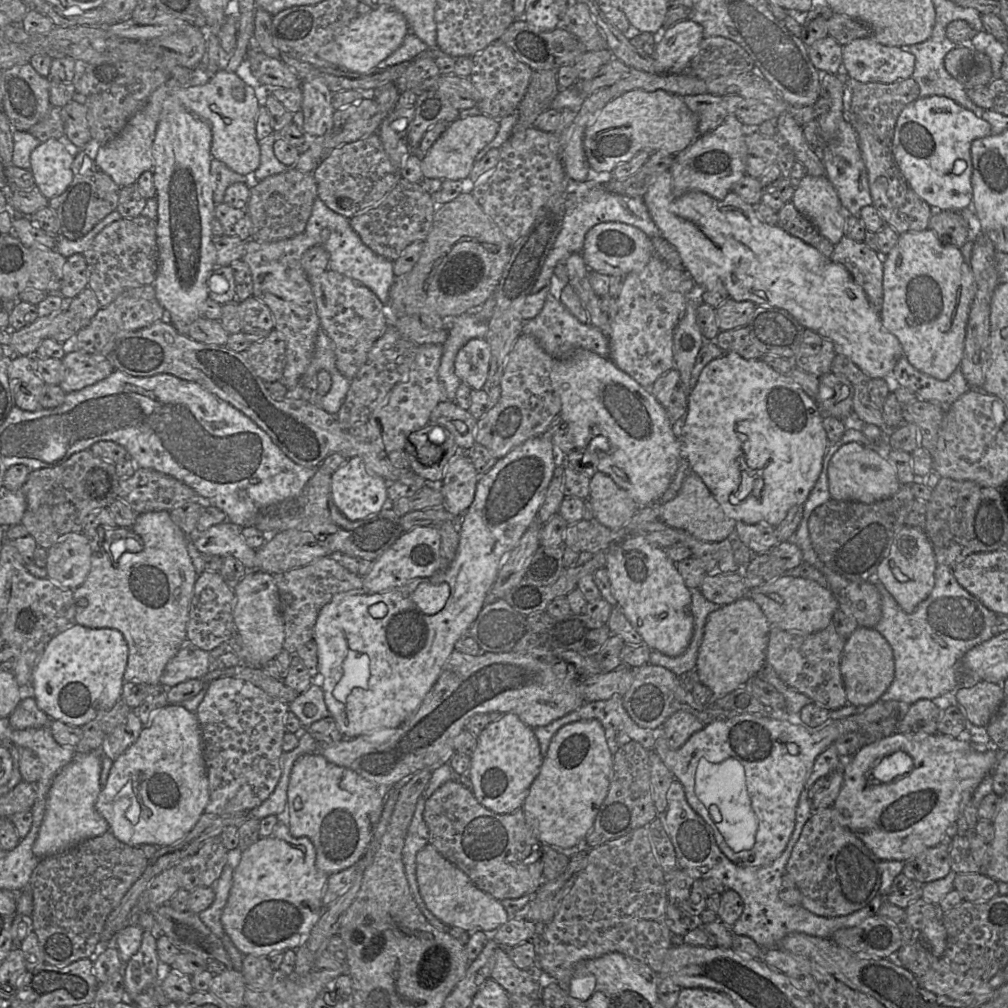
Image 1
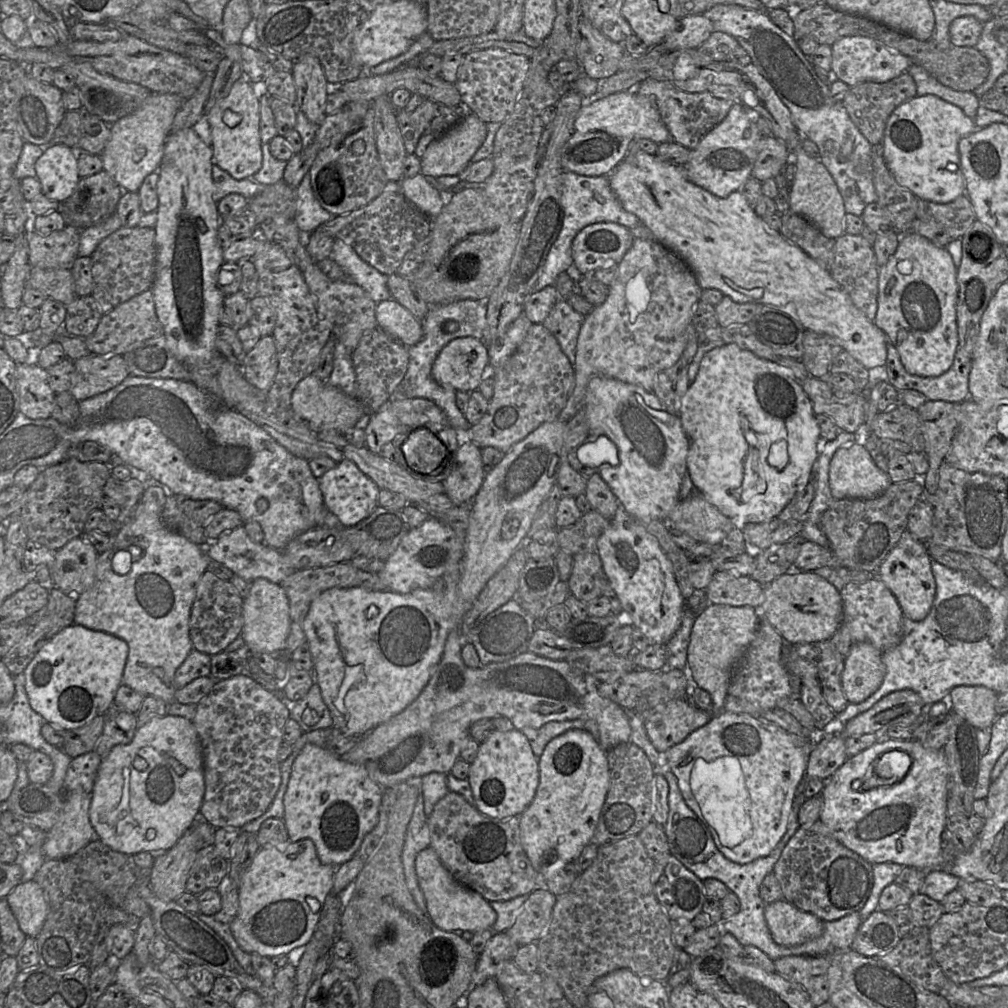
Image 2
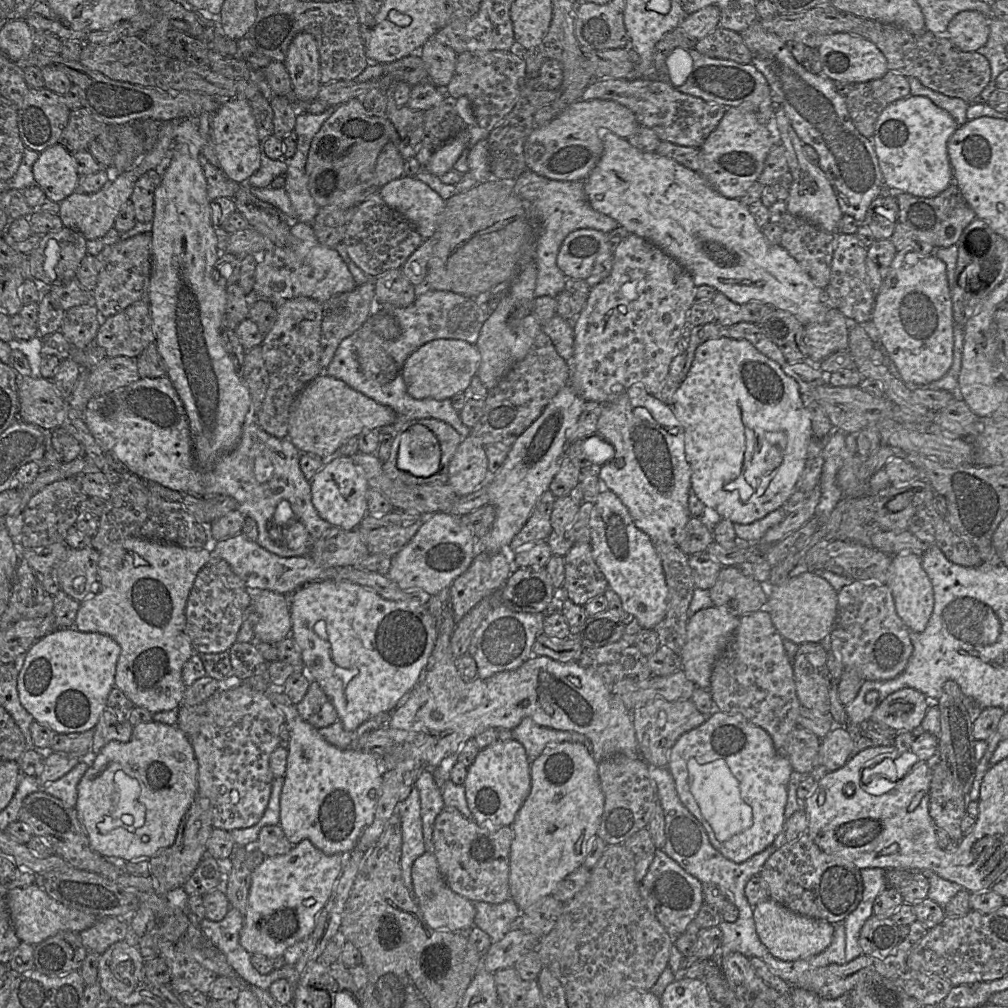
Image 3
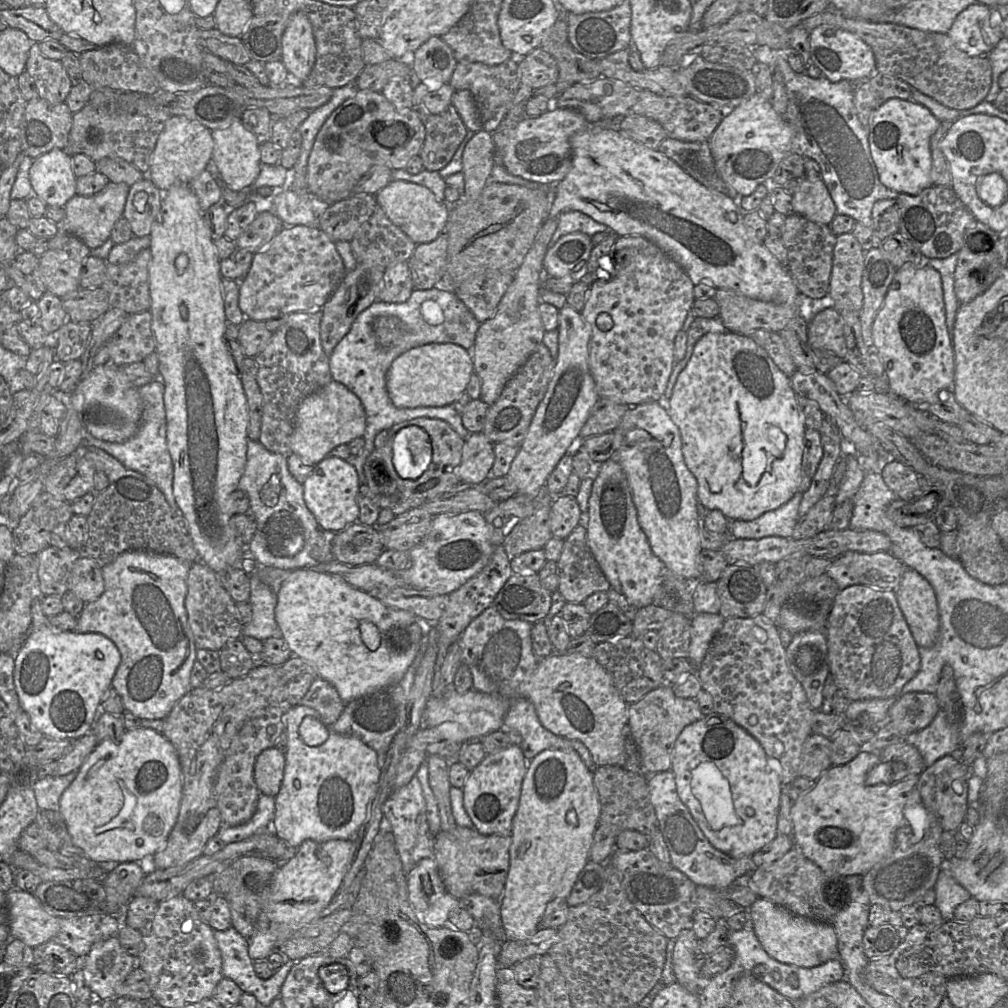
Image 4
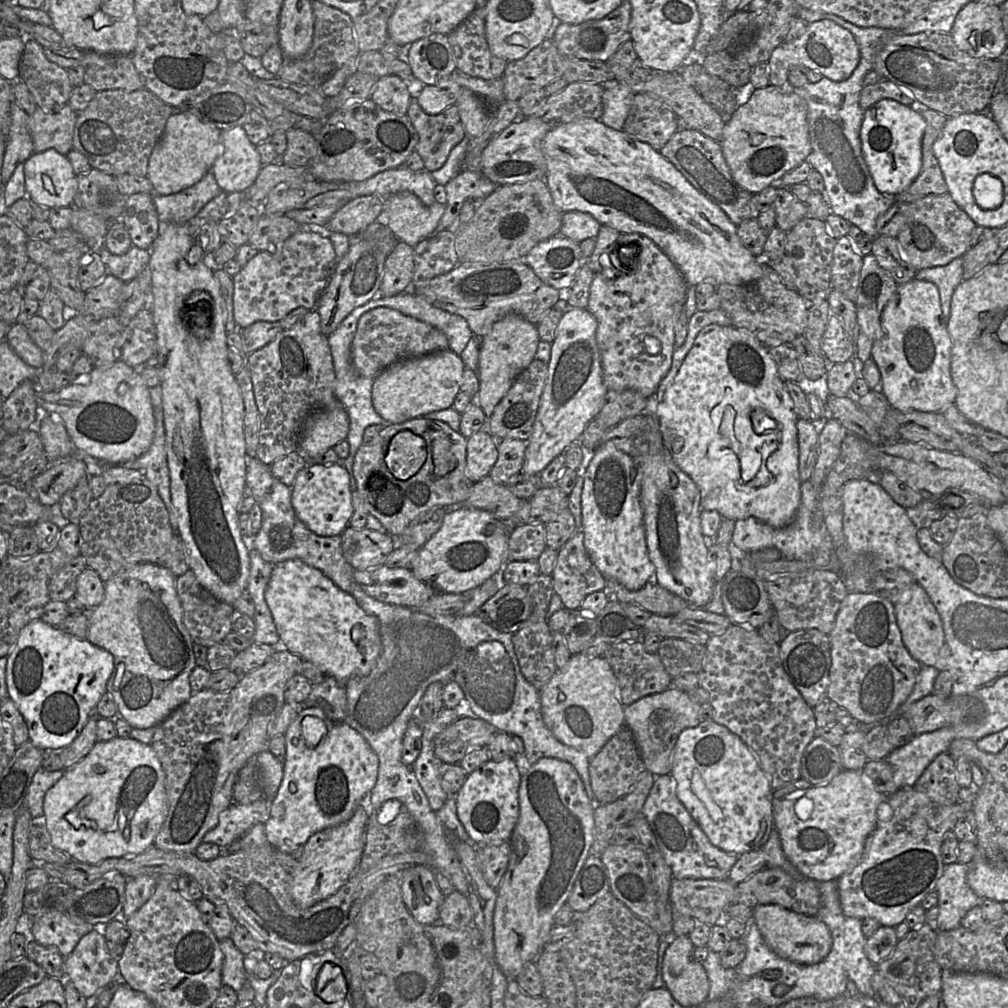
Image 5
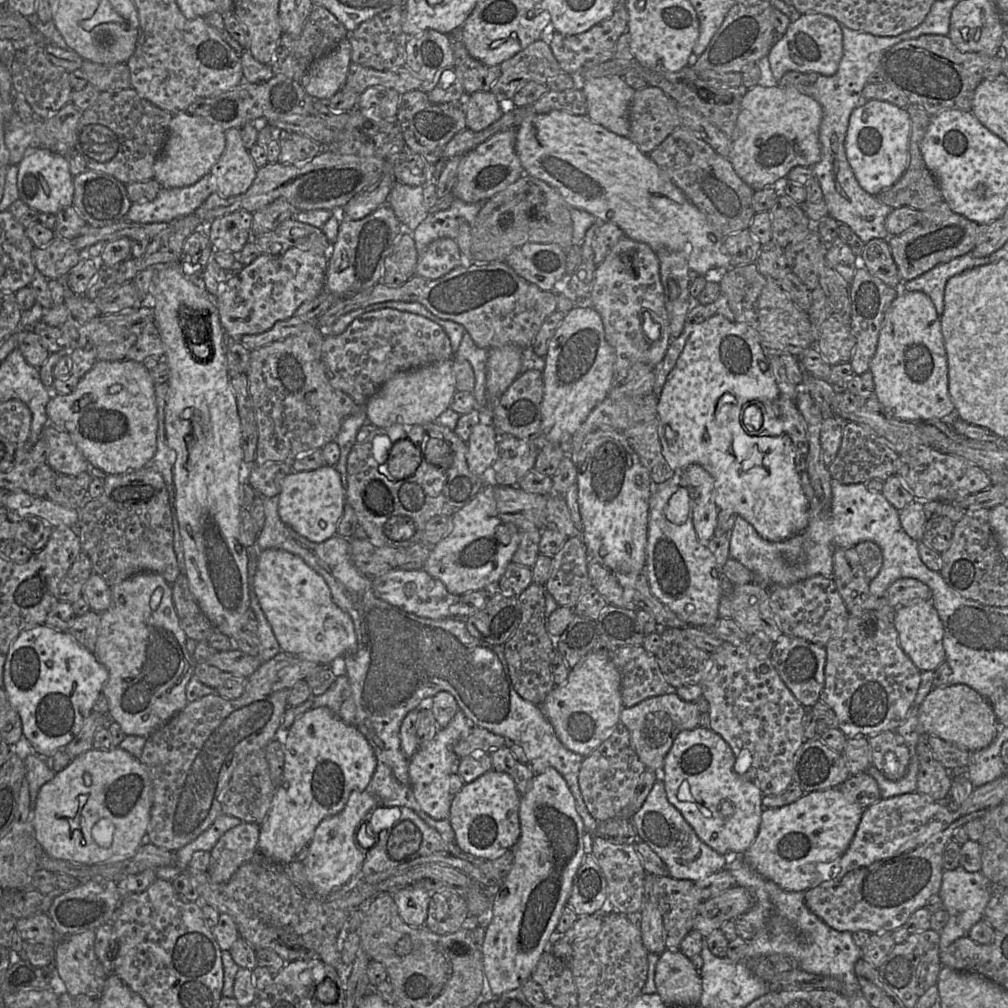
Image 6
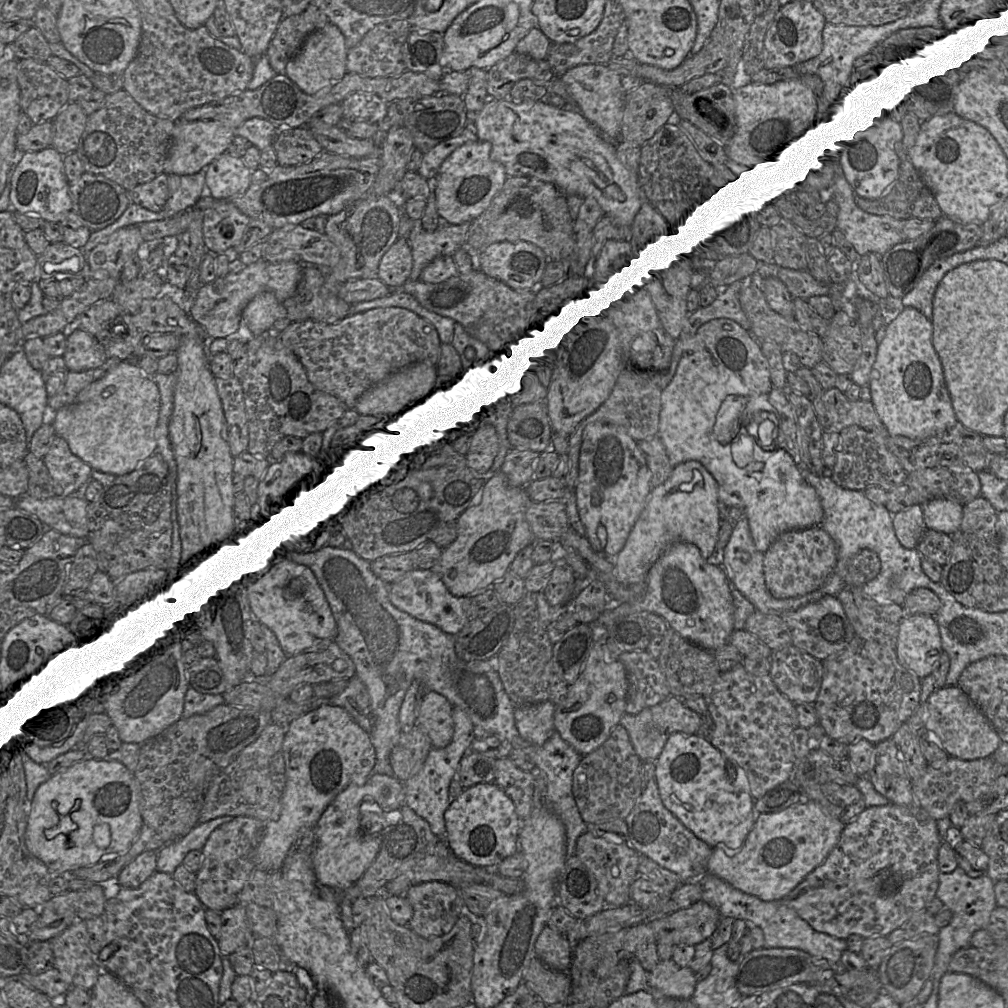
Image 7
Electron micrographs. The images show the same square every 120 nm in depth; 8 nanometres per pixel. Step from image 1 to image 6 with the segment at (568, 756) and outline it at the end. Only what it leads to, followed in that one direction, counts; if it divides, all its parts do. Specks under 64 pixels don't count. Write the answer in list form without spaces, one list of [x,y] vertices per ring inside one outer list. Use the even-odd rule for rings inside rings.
[[[548,767],[533,777],[527,792],[520,798],[519,820],[520,837],[511,849],[514,855],[512,868],[491,900],[491,920],[485,928],[481,946],[486,984],[497,997],[520,989],[531,977],[542,953],[557,936],[556,926],[567,905],[574,876],[585,855],[582,818],[576,810],[575,799],[567,782],[555,768]]]

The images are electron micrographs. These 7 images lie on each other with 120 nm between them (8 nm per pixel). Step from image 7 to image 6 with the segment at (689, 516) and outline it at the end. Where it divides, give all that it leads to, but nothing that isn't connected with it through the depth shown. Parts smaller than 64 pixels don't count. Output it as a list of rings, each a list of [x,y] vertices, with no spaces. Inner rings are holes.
[[[691,464],[677,474],[679,485],[688,488],[693,495],[693,526],[699,542],[707,545],[714,536],[719,511],[713,500],[713,478],[698,464]]]

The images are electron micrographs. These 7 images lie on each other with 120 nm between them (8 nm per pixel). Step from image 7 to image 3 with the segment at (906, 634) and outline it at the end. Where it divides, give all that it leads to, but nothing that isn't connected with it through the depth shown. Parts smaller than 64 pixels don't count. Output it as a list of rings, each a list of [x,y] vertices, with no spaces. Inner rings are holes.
[[[901,553],[892,557],[886,584],[892,592],[896,612],[910,631],[921,633],[925,630],[934,609],[933,585],[922,567],[921,556]]]

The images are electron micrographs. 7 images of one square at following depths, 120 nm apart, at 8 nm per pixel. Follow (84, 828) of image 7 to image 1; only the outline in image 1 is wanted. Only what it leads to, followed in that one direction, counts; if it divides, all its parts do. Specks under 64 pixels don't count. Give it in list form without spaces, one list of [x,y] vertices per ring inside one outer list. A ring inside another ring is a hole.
[[[168,704],[152,714],[136,742],[113,761],[95,808],[106,819],[110,831],[119,841],[134,847],[144,844],[162,847],[179,842],[193,829],[205,813],[209,799],[203,738],[196,712],[190,712],[180,704]]]

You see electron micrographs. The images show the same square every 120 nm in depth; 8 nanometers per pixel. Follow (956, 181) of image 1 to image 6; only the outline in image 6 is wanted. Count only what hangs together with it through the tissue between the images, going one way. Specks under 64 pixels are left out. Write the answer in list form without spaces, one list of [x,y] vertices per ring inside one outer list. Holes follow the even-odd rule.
[[[870,100],[851,113],[845,138],[847,160],[864,191],[877,196],[892,187],[909,162],[911,119],[906,109],[880,100]]]

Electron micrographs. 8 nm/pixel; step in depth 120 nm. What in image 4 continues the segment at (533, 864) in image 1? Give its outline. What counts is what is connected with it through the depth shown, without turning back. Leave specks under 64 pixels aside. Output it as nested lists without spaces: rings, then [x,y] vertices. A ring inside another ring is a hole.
[[[456,826],[435,836],[434,860],[446,891],[456,899],[481,894],[500,900],[509,870],[511,836],[483,835],[466,827]]]

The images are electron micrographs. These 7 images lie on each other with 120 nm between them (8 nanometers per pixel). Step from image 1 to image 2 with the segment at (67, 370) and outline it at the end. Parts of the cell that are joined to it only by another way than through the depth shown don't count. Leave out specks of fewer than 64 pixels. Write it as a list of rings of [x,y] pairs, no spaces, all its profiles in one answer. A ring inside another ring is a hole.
[[[89,354],[73,363],[74,374],[69,393],[77,402],[114,388],[130,375],[121,355]]]

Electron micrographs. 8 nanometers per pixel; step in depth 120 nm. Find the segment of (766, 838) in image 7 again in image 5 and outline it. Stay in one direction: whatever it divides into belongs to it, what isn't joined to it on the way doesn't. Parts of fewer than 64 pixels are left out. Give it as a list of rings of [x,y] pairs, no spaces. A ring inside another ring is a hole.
[[[843,769],[827,784],[796,790],[785,799],[773,799],[773,828],[780,835],[785,856],[806,878],[818,882],[840,878],[859,862],[865,841],[877,825],[877,807],[887,795],[890,794],[878,792],[866,782],[862,769]]]

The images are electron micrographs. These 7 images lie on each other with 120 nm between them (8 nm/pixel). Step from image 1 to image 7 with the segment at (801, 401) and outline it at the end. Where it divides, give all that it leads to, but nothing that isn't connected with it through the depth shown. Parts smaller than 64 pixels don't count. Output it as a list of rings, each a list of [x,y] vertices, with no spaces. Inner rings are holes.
[[[715,318],[704,324],[702,324],[696,331],[696,333],[689,339],[686,344],[686,349],[682,353],[682,356],[677,365],[675,374],[673,375],[669,384],[661,392],[661,409],[659,416],[659,429],[658,436],[663,442],[669,462],[672,467],[677,466],[680,463],[694,460],[700,462],[714,477],[718,484],[718,498],[721,506],[736,506],[744,511],[744,516],[748,520],[750,533],[758,551],[765,553],[777,537],[785,531],[789,530],[800,530],[811,528],[813,526],[820,526],[823,521],[824,511],[816,490],[810,486],[802,476],[800,467],[795,464],[790,454],[781,448],[776,448],[773,451],[763,450],[756,442],[755,438],[752,437],[745,429],[739,425],[737,436],[733,439],[730,444],[721,444],[715,439],[713,434],[712,426],[715,422],[717,411],[727,395],[735,394],[741,395],[747,399],[747,397],[755,397],[761,394],[768,394],[774,388],[771,377],[769,366],[766,358],[764,357],[760,343],[752,336],[752,334],[745,330],[740,324],[729,318]]]

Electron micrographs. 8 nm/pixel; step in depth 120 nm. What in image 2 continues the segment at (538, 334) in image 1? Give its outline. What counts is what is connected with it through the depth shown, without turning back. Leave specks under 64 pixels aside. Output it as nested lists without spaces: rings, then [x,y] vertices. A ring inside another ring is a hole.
[[[558,300],[543,322],[557,339],[561,350],[574,364],[579,332],[585,316],[576,312],[568,301]]]

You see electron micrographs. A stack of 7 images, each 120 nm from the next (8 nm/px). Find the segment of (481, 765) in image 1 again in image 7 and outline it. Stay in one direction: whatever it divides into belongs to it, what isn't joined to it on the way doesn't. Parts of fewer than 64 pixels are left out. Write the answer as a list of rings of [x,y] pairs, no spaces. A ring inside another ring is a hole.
[[[494,782],[477,783],[463,789],[444,813],[445,840],[454,855],[475,867],[497,867],[505,858],[519,851],[521,819],[511,798]]]

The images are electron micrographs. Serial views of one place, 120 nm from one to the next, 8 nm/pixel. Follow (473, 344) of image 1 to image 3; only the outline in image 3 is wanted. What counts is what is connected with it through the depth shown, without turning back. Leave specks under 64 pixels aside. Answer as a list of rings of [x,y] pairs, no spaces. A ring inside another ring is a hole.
[[[437,339],[425,343],[406,359],[402,376],[411,397],[445,400],[468,391],[480,363],[481,355],[475,345],[458,339]]]

